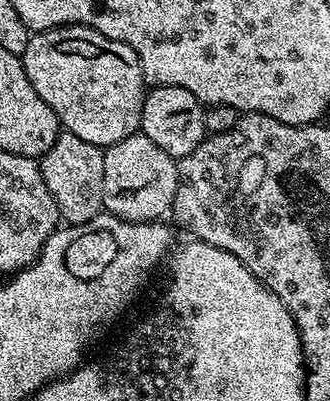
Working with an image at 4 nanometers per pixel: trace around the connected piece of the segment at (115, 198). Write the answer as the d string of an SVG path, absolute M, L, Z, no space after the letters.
M141 132L103 150L105 160L105 188L103 210L126 222L153 222L170 211L177 196L179 167L176 159L169 157L153 140Z

